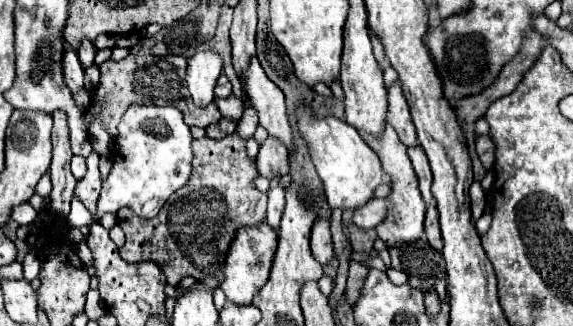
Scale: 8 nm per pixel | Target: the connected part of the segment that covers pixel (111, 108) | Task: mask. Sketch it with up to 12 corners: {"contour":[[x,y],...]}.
{"contour":[[184,56],[100,64],[100,112],[116,138],[130,104],[174,106],[188,126],[220,120],[186,88]]}

